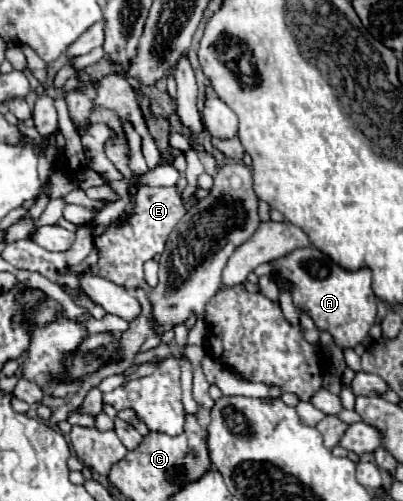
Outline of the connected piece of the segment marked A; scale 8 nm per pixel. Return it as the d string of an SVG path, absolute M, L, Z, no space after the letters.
M306 247L302 251L292 251L290 255L272 261L274 273L292 283L294 305L306 311L318 329L332 333L338 347L356 347L362 343L376 321L378 299L372 291L372 271L368 267L348 271L336 265L328 255L316 247Z

